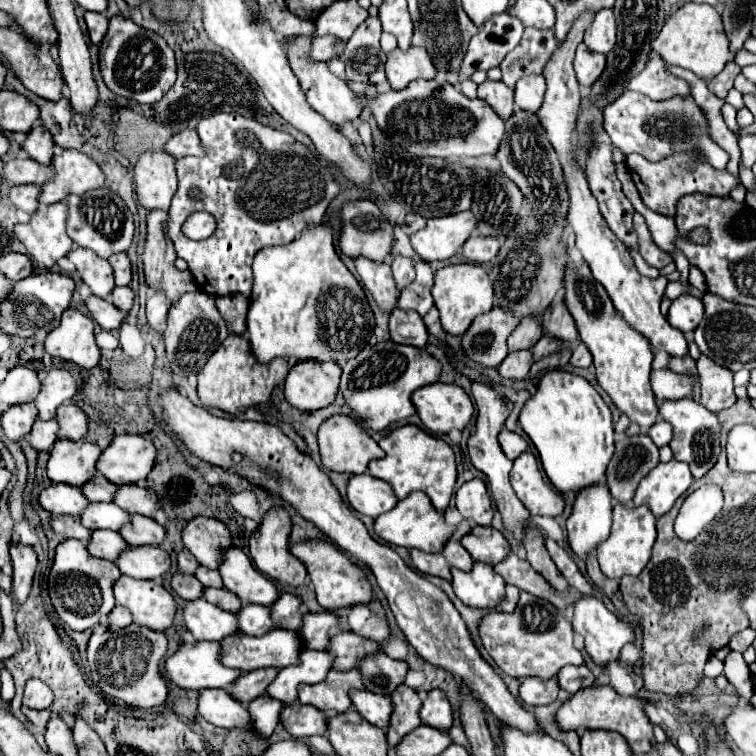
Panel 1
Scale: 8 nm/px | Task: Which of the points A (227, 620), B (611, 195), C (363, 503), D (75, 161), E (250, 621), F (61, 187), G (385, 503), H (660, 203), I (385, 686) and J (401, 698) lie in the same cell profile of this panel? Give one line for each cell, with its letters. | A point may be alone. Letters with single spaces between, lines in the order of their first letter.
A
B
C G
D F
E
H
I
J

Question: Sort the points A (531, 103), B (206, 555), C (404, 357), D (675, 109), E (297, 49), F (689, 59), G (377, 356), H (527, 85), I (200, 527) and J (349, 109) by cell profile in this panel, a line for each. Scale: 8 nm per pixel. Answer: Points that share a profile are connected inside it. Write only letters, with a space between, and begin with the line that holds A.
A H
B I
C G
D
E J
F

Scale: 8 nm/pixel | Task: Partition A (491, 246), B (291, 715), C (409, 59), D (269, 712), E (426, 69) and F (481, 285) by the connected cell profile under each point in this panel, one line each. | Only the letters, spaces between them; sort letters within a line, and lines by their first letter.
A
B
C E
D
F

